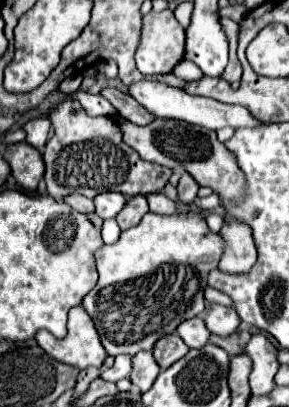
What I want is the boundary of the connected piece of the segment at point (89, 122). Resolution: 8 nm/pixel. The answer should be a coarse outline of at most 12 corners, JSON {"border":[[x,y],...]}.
{"border":[[78,100],[48,114],[48,194],[160,192],[172,170]]}

